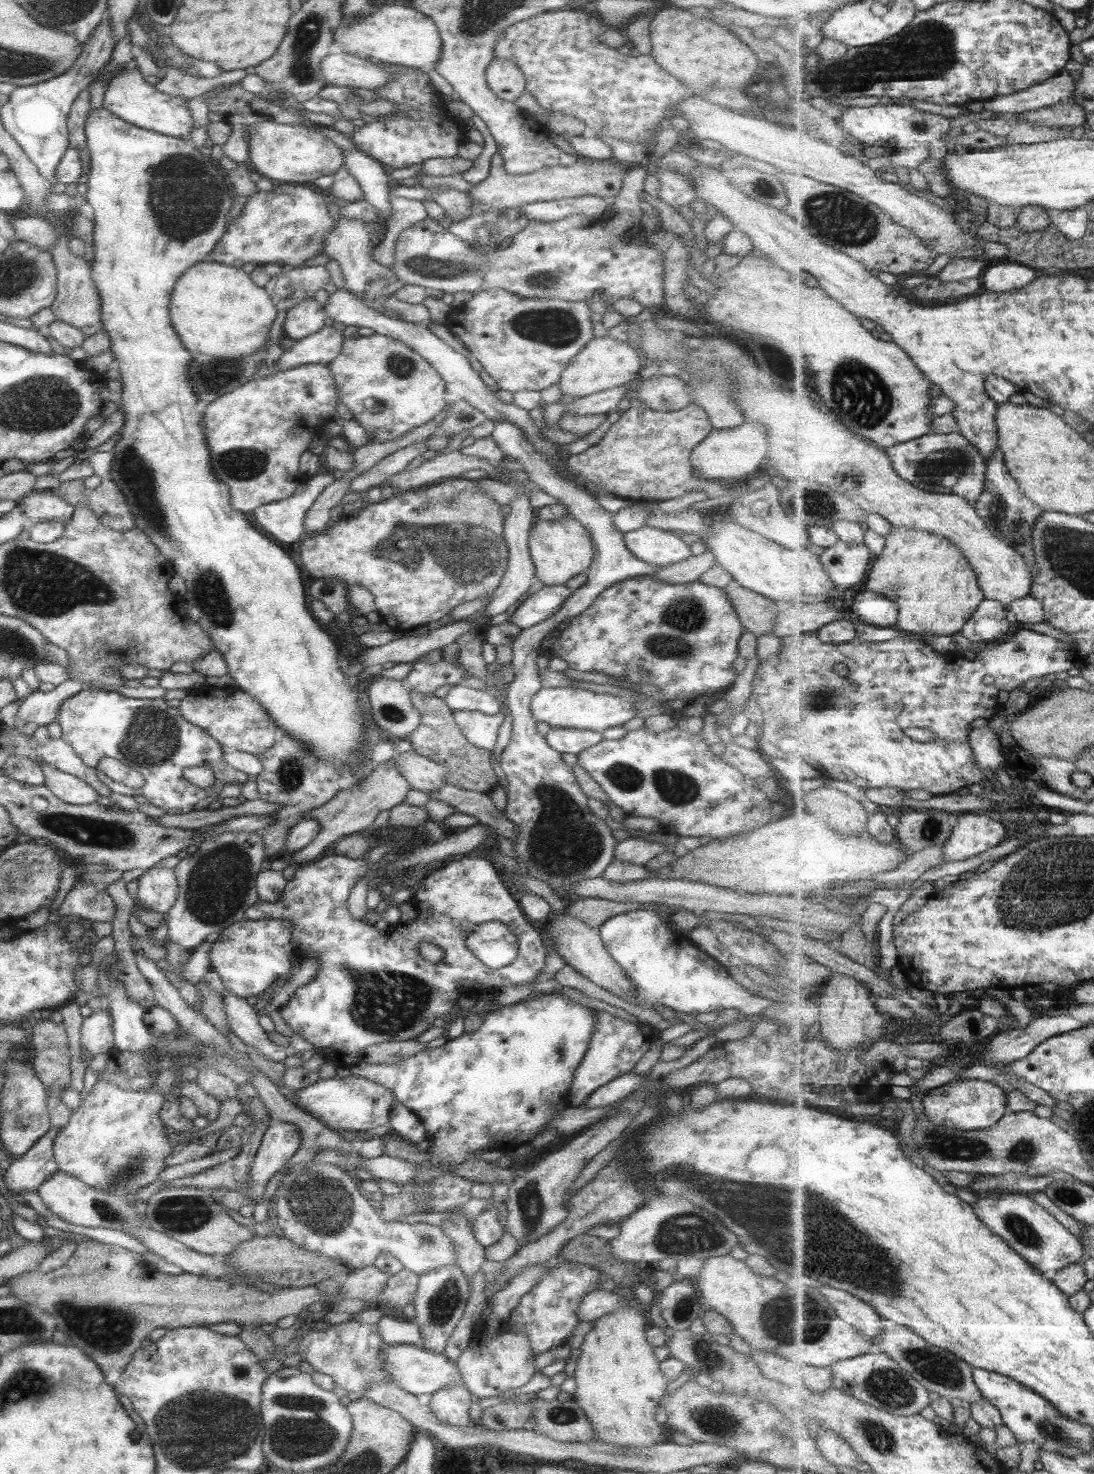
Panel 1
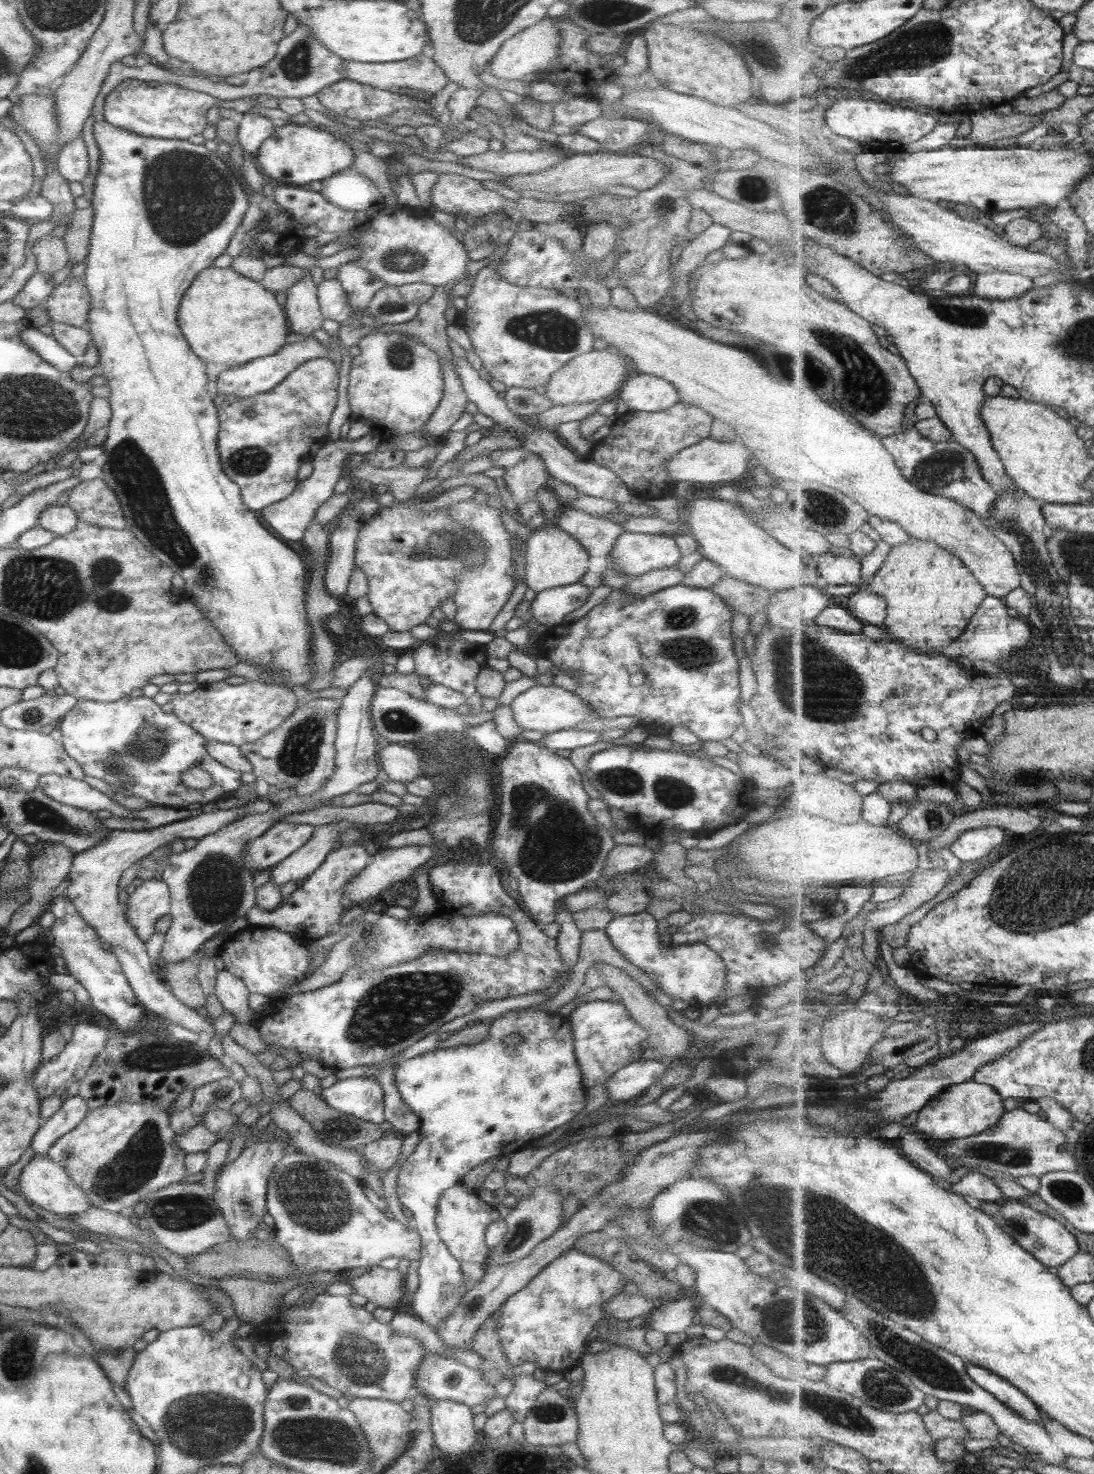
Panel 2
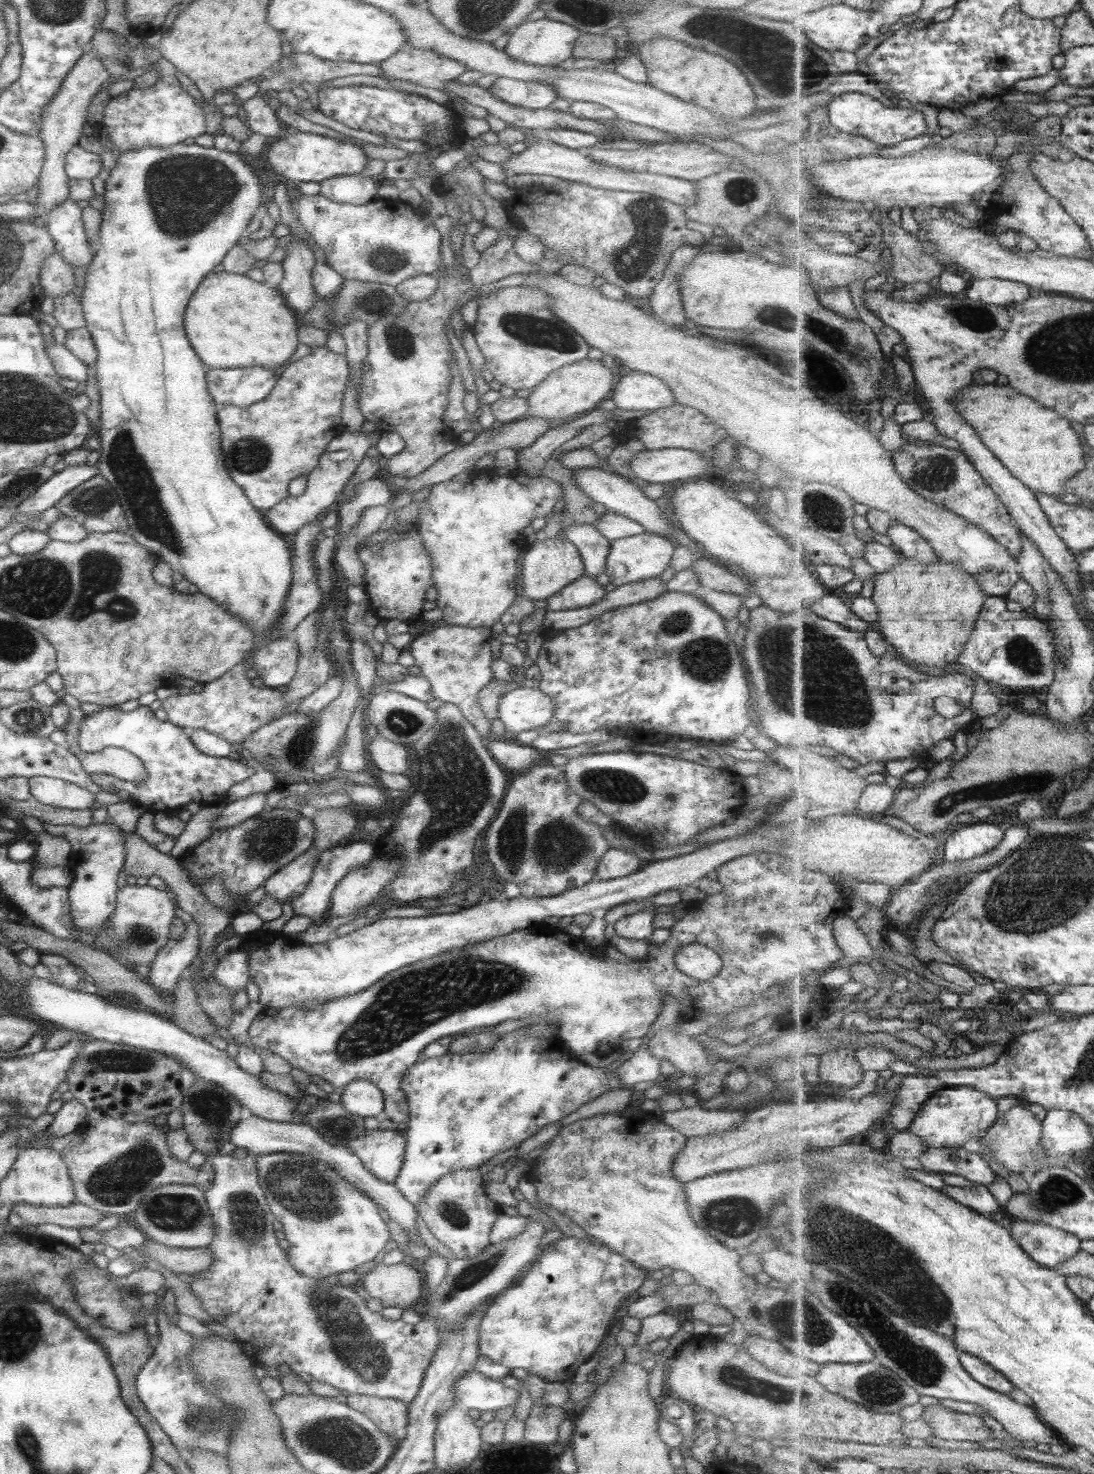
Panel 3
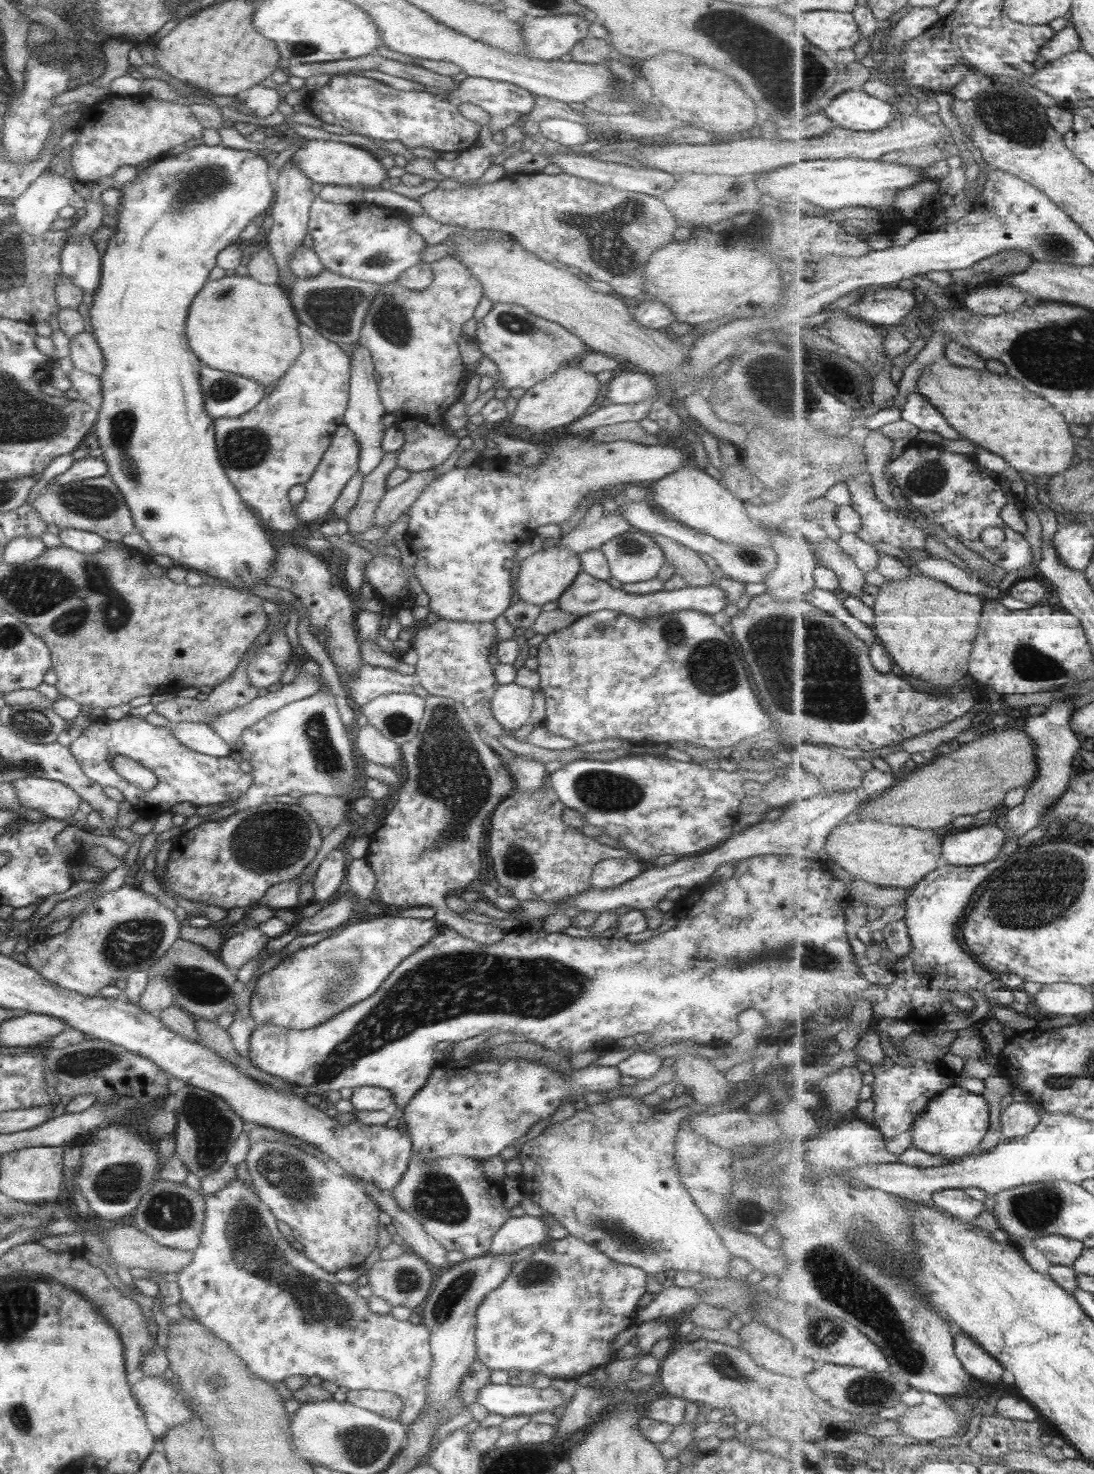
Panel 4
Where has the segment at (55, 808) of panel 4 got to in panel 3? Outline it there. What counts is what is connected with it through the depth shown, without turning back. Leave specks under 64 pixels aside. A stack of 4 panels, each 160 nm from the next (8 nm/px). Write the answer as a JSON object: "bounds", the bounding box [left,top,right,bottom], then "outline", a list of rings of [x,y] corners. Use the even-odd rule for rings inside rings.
{"bounds":[27,777,94,810],"outline":[[[49,777],[27,779],[30,798],[53,808],[83,810],[90,808],[94,795],[85,788]]]}

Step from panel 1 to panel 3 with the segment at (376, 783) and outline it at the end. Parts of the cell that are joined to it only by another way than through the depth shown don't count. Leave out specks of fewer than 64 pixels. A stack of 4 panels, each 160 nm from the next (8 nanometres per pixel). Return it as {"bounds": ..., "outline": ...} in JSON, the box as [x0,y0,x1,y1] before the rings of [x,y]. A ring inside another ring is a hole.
{"bounds":[263,846,318,903],"outline":[[[313,846],[297,859],[283,866],[269,877],[263,884],[266,894],[279,903],[287,902],[295,896],[295,890],[307,884],[313,872],[313,865],[318,858]]]}

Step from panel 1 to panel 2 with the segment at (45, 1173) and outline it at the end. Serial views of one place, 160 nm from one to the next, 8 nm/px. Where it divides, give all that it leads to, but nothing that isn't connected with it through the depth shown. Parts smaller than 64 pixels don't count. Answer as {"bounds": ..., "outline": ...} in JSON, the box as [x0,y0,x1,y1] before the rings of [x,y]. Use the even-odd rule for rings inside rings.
{"bounds":[30,1092,88,1157],"outline":[[[72,1092],[62,1102],[59,1110],[42,1120],[39,1128],[33,1134],[30,1147],[35,1154],[32,1157],[44,1155],[55,1140],[78,1125],[87,1113],[88,1109],[84,1099]]]}

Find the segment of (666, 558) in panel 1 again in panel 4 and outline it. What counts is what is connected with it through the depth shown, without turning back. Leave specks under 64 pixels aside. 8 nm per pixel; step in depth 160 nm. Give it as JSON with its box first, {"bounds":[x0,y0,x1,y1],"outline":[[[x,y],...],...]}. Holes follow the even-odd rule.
{"bounds":[598,530,664,584],"outline":[[[637,530],[618,534],[598,549],[603,553],[610,577],[621,584],[649,580],[664,563],[662,550],[654,540]]]}

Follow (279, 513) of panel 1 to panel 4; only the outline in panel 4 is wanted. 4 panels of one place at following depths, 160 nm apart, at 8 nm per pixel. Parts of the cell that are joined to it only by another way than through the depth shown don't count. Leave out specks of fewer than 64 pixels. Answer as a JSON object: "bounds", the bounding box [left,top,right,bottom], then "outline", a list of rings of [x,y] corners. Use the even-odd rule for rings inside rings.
{"bounds":[292,426,359,524],"outline":[[[339,426],[333,433],[319,464],[313,471],[313,475],[304,485],[303,499],[297,505],[292,506],[301,522],[312,524],[323,521],[325,514],[329,512],[331,505],[337,501],[339,493],[341,493],[345,484],[357,472],[358,450],[359,445],[353,433],[347,430],[345,426]]]}

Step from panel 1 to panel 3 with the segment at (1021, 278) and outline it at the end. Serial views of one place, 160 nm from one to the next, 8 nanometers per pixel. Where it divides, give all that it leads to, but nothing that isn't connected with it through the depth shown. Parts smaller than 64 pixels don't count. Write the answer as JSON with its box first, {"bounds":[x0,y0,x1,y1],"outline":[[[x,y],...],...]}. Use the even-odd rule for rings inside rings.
{"bounds":[966,278,1029,306],"outline":[[[995,278],[974,279],[966,290],[966,296],[975,302],[984,302],[995,306],[1006,306],[1012,303],[1024,303],[1029,300],[1029,286],[1013,280]]]}

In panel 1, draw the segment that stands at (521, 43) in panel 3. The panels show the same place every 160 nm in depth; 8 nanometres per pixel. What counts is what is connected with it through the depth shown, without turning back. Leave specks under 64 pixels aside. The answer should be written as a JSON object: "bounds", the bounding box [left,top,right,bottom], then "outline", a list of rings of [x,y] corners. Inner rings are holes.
{"bounds":[484,59,524,103],"outline":[[[491,59],[484,68],[487,88],[501,100],[513,103],[524,90],[524,74],[509,59]]]}

